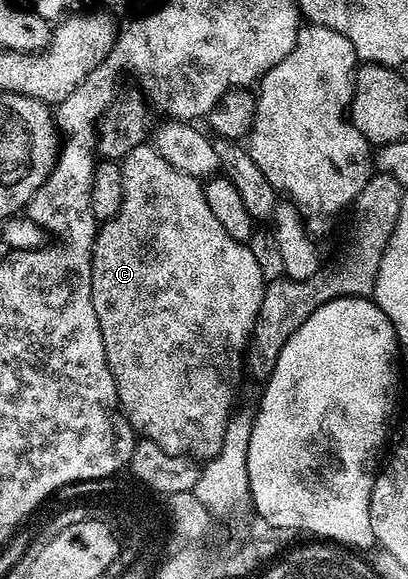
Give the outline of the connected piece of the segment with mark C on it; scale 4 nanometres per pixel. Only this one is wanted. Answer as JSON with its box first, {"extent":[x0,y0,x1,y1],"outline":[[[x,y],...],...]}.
{"extent":[93,141,267,459],"outline":[[[146,141],[139,149],[132,151],[121,163],[123,173],[123,205],[115,217],[104,220],[98,226],[97,240],[93,245],[93,300],[95,301],[95,317],[99,317],[99,329],[103,333],[103,349],[107,357],[107,365],[113,374],[117,399],[121,410],[132,425],[134,432],[142,438],[154,440],[165,451],[174,454],[192,453],[194,458],[212,459],[222,447],[222,439],[226,425],[233,413],[235,387],[239,377],[243,375],[243,360],[246,348],[253,335],[253,326],[259,317],[259,309],[263,305],[263,293],[267,280],[255,262],[255,253],[246,244],[235,241],[223,225],[219,225],[215,213],[211,213],[211,205],[207,205],[205,188],[195,178],[179,169],[175,169],[157,152],[152,142]]]}

